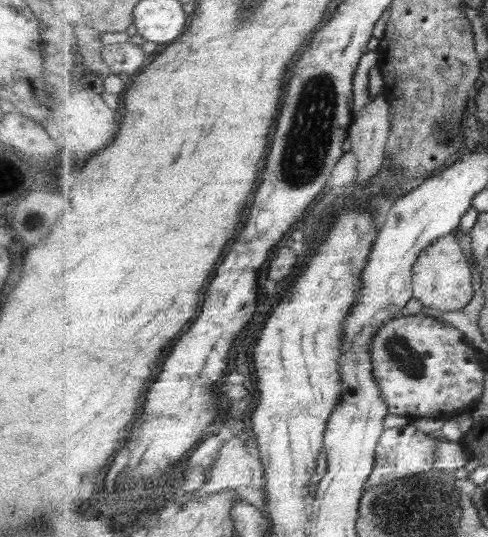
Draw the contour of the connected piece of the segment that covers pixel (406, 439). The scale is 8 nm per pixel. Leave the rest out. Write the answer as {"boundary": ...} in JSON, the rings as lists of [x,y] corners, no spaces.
{"boundary":[[[406,424],[395,428],[386,428],[381,435],[377,445],[376,465],[368,479],[367,488],[385,485],[387,482],[397,482],[401,478],[411,478],[417,474],[429,472],[435,469],[437,462],[437,444],[440,438],[438,435],[429,435],[419,429],[416,425]]]}

